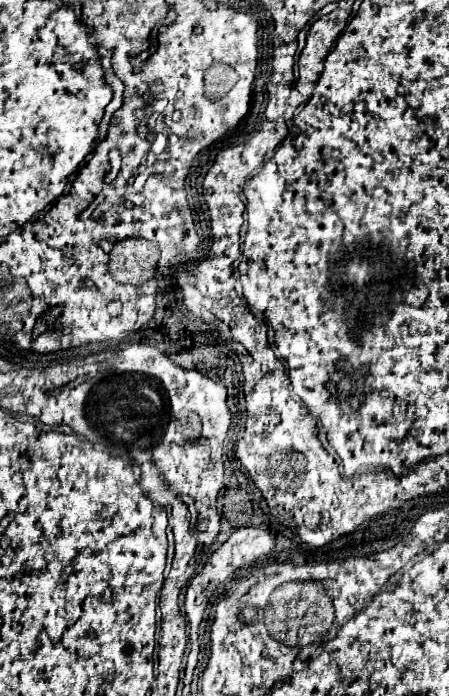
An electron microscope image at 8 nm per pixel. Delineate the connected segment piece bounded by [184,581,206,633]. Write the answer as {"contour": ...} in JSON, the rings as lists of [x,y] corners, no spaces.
{"contour":[[[190,581],[188,591],[186,591],[186,605],[184,605],[184,609],[186,609],[186,617],[190,621],[190,633],[196,633],[198,625],[202,621],[206,605],[192,605],[192,581]]]}

